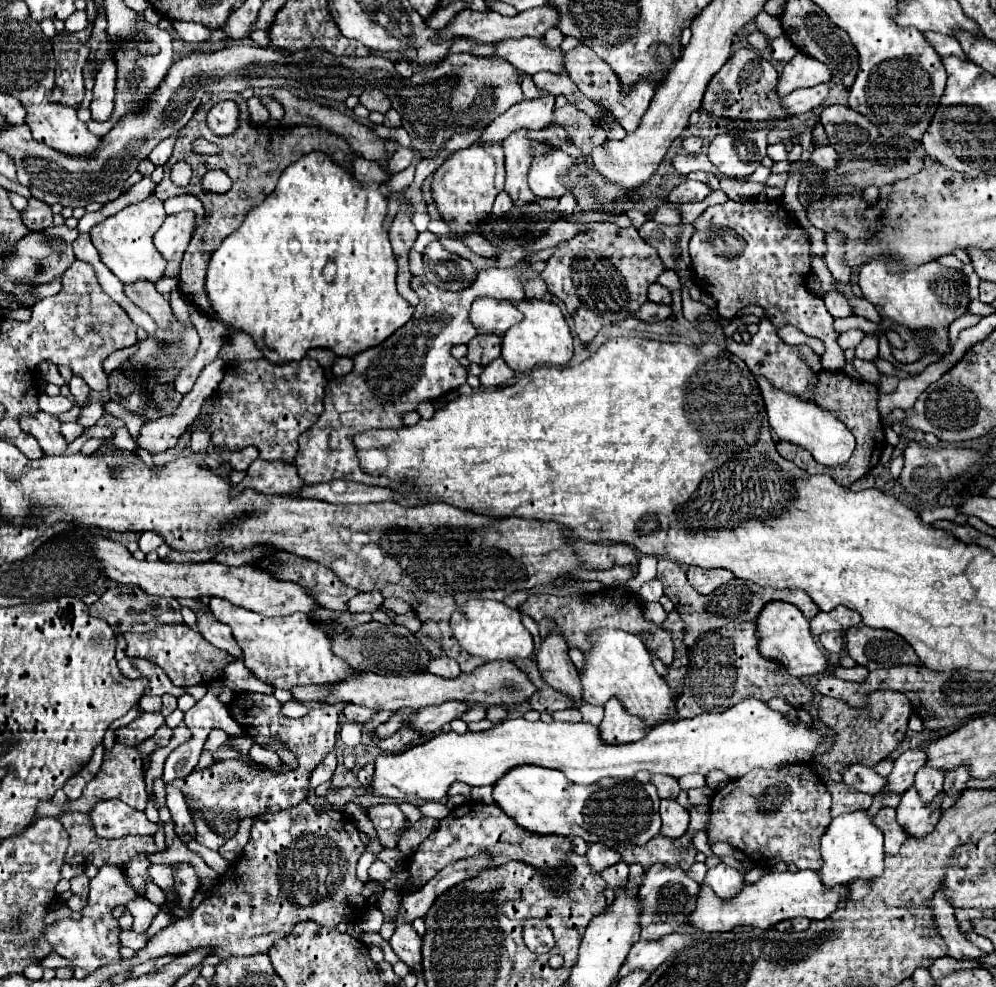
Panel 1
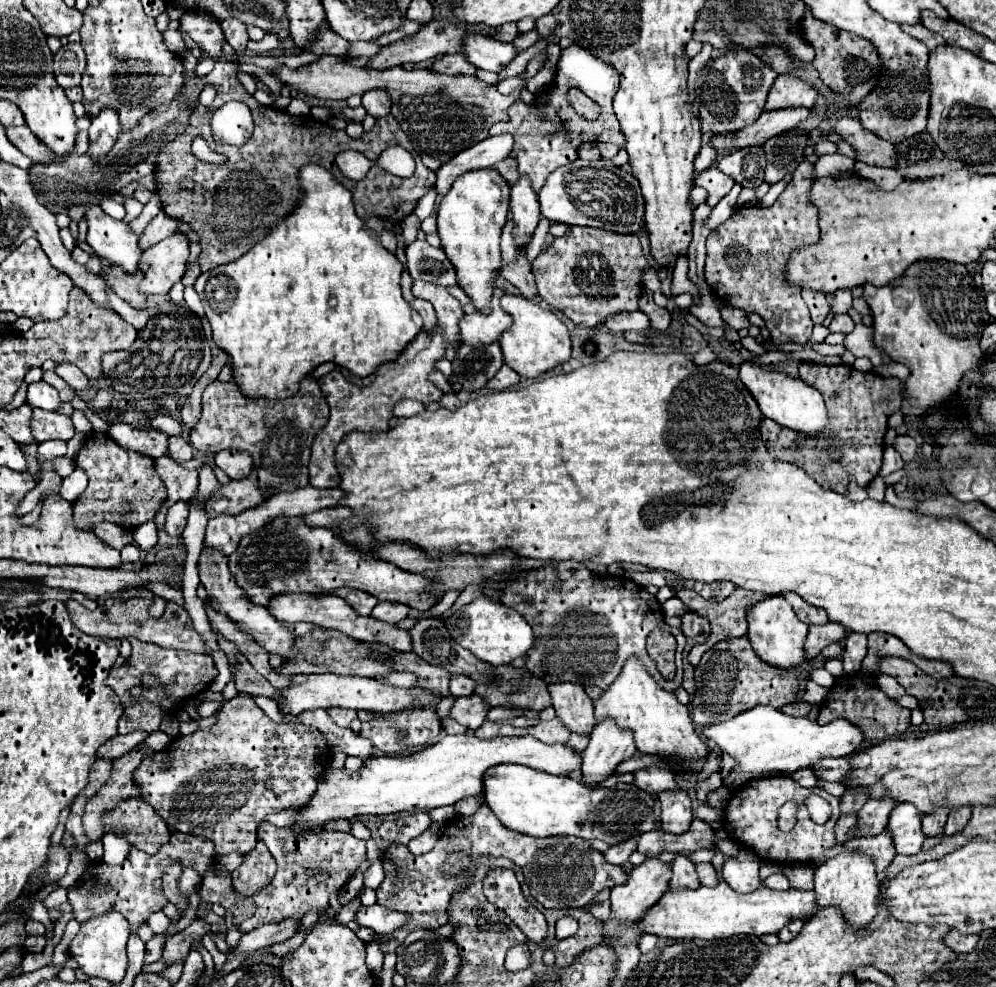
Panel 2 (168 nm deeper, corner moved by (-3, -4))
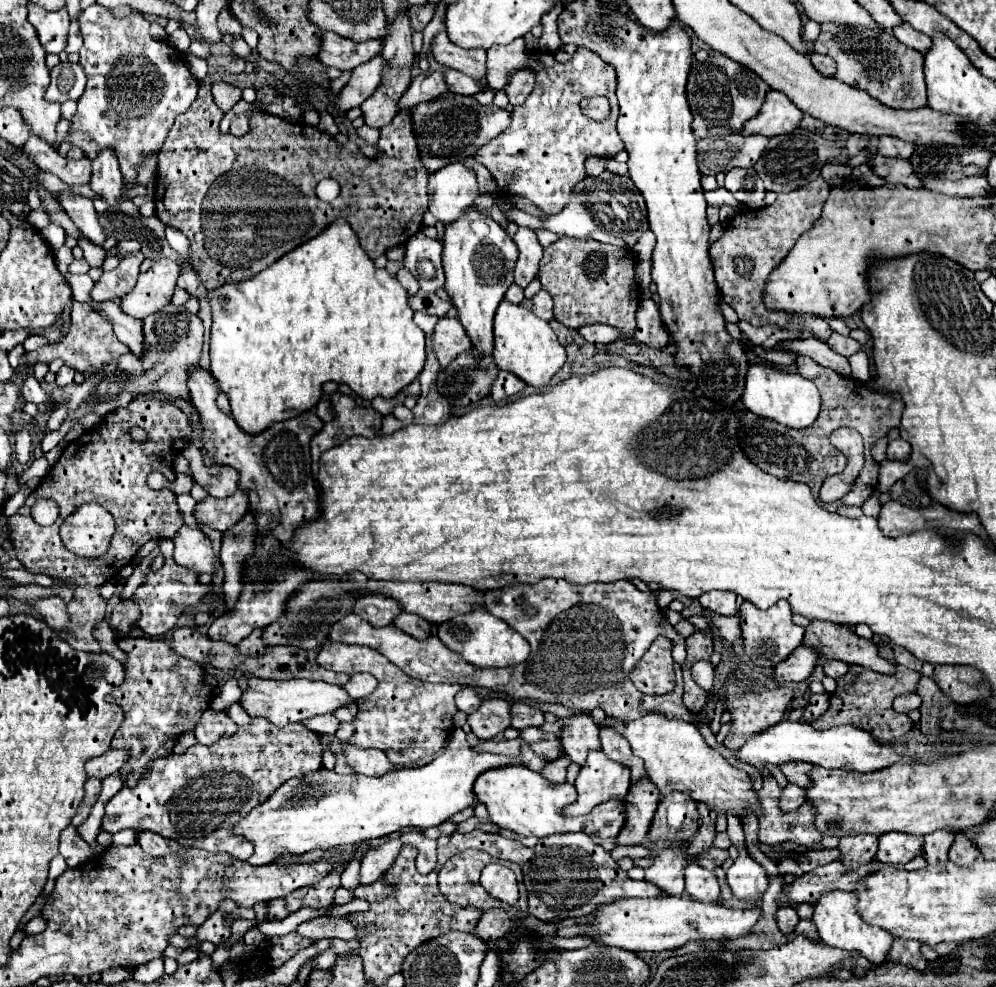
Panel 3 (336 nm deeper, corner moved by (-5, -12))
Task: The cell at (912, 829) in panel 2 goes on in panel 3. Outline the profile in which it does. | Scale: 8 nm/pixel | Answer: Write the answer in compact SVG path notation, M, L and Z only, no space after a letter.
M888 832L880 836L878 852L874 860L884 864L906 864L914 856L922 852L922 836L902 834L902 832Z

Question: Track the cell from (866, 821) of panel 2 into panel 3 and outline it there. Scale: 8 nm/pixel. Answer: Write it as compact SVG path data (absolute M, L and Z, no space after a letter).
M856 834L856 836L844 836L838 844L840 860L844 868L856 870L860 864L868 864L868 860L874 860L874 854L878 850L876 836L870 834Z

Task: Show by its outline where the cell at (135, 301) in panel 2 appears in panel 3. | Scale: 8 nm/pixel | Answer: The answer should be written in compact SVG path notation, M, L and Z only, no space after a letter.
M128 252L122 260L120 266L112 272L102 272L100 280L92 288L92 300L94 302L104 302L104 300L116 300L128 294L136 280L138 280L138 268L146 260L142 252Z

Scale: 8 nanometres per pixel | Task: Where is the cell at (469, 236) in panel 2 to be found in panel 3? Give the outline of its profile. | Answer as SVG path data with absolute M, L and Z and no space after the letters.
M476 208L464 210L462 216L446 228L442 242L442 266L446 274L444 288L452 300L452 306L458 310L460 324L464 324L464 330L472 340L476 352L474 356L488 356L494 350L494 312L502 302L508 286L514 282L512 272L516 266L518 248L498 222L480 214Z

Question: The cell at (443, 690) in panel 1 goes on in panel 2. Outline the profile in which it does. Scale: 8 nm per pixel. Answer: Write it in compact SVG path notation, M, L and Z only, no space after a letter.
M296 674L292 676L292 684L286 690L280 690L280 694L284 698L284 710L290 714L300 714L304 710L316 710L316 708L326 710L334 706L368 710L378 714L394 714L406 708L428 708L432 704L438 704L444 698L426 688L398 688L374 678L338 676L338 674Z

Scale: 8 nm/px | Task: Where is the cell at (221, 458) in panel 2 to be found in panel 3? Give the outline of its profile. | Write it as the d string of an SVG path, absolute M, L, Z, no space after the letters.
M192 442L188 448L182 450L182 454L188 458L192 470L192 478L214 498L226 498L232 496L238 490L238 476L234 468L220 468L212 466L208 468L203 462L202 452Z

